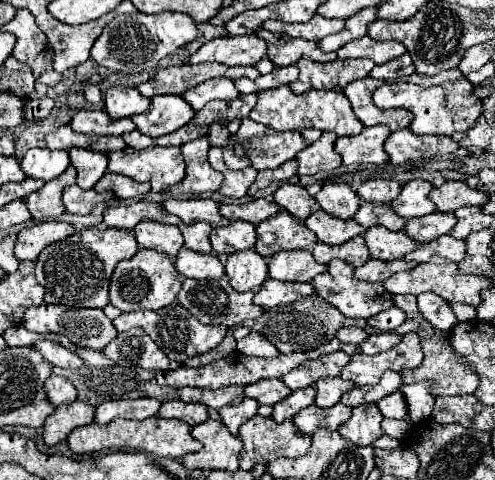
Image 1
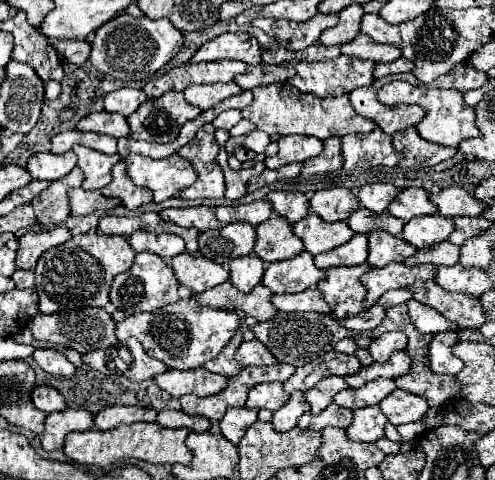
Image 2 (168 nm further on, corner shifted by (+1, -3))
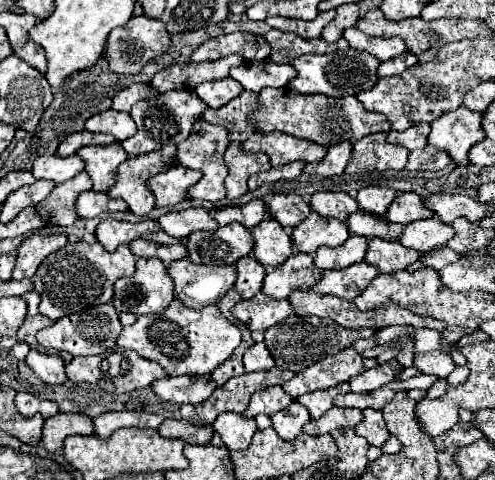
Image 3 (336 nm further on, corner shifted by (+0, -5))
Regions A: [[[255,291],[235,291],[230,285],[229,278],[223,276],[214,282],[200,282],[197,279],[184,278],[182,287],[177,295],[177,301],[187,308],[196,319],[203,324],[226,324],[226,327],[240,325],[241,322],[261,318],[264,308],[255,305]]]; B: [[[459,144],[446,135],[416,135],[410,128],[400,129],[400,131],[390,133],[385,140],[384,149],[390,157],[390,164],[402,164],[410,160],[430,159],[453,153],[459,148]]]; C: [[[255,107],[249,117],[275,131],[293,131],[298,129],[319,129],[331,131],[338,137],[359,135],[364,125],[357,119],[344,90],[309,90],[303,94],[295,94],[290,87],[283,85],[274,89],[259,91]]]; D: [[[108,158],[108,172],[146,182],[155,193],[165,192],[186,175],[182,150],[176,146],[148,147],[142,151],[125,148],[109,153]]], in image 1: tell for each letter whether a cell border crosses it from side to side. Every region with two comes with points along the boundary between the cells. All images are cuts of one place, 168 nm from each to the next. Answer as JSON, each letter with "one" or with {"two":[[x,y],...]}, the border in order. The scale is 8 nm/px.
{"A":"one","B":"one","C":"one","D":"one"}

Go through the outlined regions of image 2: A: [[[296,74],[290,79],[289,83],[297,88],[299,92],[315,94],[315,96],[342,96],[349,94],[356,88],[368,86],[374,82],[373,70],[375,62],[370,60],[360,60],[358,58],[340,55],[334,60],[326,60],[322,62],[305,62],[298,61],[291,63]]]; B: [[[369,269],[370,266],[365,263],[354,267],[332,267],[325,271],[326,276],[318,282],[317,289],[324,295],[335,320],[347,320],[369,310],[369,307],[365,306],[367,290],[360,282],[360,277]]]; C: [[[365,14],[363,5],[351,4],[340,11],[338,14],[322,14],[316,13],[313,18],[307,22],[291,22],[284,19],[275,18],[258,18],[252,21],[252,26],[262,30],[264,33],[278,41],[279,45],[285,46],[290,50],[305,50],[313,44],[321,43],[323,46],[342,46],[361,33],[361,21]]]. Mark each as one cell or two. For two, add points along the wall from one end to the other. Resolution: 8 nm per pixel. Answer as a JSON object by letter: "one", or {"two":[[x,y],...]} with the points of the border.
{"A":"one","B":"one","C":{"two":[[337,14],[337,23],[326,29],[319,36],[319,42]]}}

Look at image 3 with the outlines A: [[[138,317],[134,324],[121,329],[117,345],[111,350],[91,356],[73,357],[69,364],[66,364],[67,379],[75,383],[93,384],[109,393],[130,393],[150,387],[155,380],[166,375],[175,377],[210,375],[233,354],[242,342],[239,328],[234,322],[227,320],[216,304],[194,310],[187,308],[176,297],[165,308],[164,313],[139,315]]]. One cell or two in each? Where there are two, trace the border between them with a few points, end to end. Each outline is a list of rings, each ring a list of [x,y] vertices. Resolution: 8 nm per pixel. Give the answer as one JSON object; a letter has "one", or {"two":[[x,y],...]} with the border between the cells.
{"A":{"two":[[117,345],[122,348],[133,349],[146,359],[155,361],[163,368],[166,374]]}}

